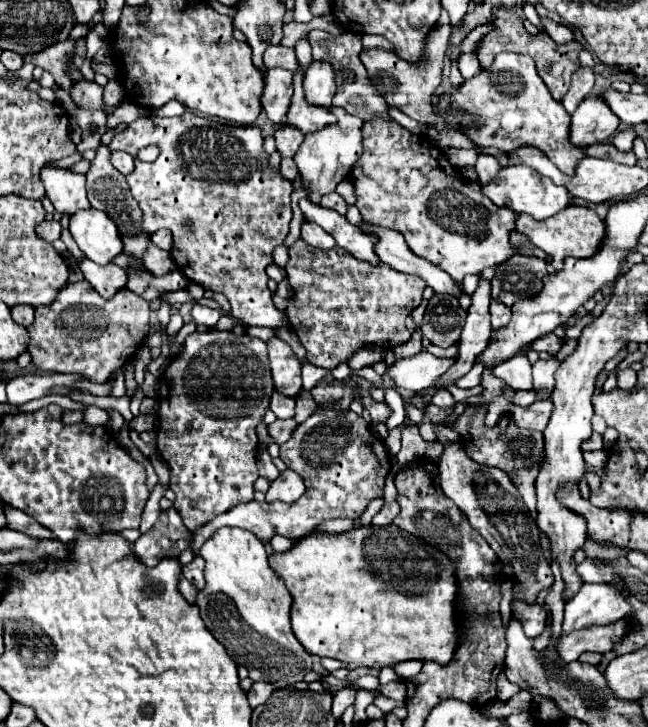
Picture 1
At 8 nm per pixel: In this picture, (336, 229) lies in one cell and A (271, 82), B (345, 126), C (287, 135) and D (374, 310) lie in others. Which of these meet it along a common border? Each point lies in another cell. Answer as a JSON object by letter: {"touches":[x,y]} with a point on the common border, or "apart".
{"A":"apart","B":{"touches":[312,201]},"C":"apart","D":{"touches":[356,257]}}

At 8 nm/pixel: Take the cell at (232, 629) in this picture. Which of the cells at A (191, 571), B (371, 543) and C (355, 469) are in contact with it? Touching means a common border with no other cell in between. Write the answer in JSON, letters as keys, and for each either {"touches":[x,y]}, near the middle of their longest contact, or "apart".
{"A":{"touches":[203,570]},"B":{"touches":[290,607]},"C":{"touches":[236,527]}}

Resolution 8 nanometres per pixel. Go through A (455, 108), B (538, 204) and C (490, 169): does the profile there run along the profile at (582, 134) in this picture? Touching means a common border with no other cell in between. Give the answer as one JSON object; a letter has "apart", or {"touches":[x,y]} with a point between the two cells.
{"A":{"touches":[568,136]},"B":"apart","C":"apart"}

